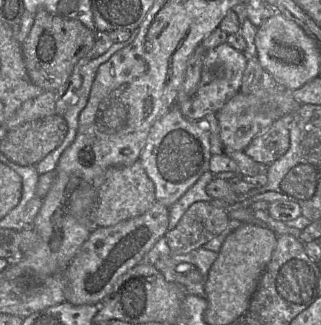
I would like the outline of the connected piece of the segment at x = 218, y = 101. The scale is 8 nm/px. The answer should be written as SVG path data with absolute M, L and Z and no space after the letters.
M227 42L205 53L199 86L191 100L178 105L189 120L198 121L210 113L217 113L225 103L239 92L243 73L247 66L246 55Z

